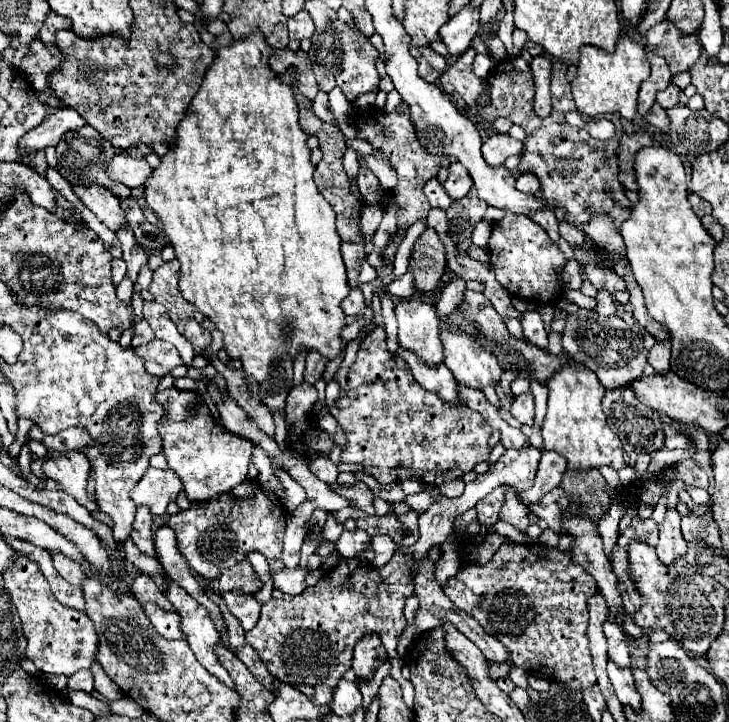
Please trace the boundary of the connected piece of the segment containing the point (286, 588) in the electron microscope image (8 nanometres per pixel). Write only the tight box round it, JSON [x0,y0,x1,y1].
[270,567,312,595]

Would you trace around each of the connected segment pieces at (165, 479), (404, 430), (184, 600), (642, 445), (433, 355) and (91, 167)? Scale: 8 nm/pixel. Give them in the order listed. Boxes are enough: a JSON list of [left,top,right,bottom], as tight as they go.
[[130,467,182,515],[330,327,492,485],[164,579,234,687],[602,387,664,453],[394,301,444,365],[56,125,130,197]]

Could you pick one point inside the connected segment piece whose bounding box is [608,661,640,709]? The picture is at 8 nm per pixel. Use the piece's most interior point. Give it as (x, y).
(622, 680)

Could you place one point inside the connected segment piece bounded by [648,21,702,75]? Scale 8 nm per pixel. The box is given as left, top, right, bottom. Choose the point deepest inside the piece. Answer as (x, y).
(680, 52)

